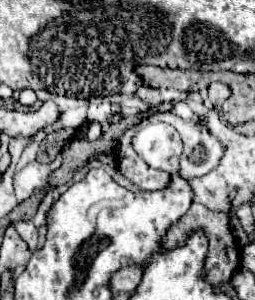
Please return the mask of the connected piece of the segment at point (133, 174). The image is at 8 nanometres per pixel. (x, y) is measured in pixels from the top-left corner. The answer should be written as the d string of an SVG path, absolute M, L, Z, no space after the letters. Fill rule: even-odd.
M129 128L119 138L119 152L117 152L119 172L125 178L129 178L135 186L139 186L141 190L165 188L167 186L166 172L153 170L135 154L135 150L131 148L131 136L133 134L135 134L135 128Z

